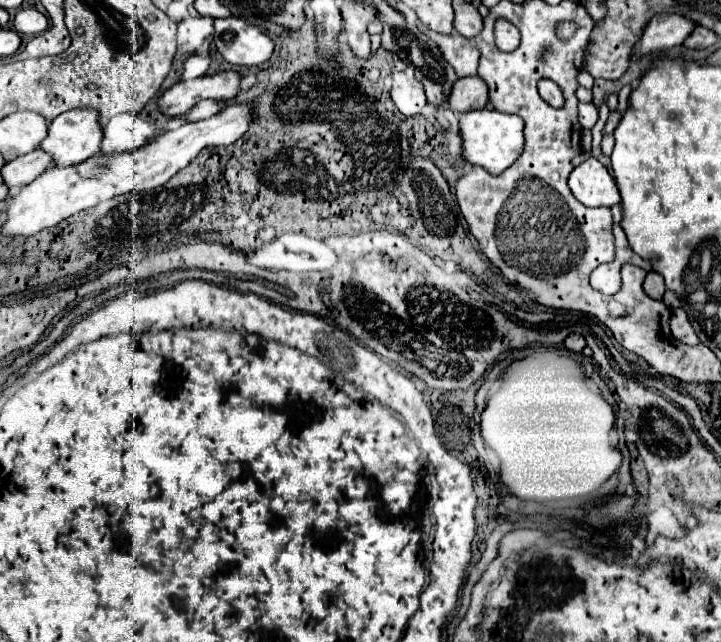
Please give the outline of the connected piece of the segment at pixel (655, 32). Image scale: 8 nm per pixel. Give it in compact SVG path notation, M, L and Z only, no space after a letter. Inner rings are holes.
M658 14L644 28L644 36L640 46L636 46L636 54L646 54L650 50L664 50L680 46L696 28L696 22L680 16L680 14Z

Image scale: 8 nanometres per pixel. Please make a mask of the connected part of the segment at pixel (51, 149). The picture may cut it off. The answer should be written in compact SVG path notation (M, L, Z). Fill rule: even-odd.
M78 108L68 110L52 120L52 124L48 126L48 136L38 144L38 150L46 152L52 158L50 166L74 166L94 156L100 148L100 142L102 142L102 128L98 124L96 112Z

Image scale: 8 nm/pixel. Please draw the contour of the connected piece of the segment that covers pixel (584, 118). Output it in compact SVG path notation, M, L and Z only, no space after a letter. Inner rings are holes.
M590 102L590 104L580 104L580 124L584 128L592 128L598 120L598 108Z

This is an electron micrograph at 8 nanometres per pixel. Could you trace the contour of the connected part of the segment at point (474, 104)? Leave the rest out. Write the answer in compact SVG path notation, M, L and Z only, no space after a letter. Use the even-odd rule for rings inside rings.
M480 76L460 78L450 96L450 108L456 112L470 112L488 104L488 86Z

